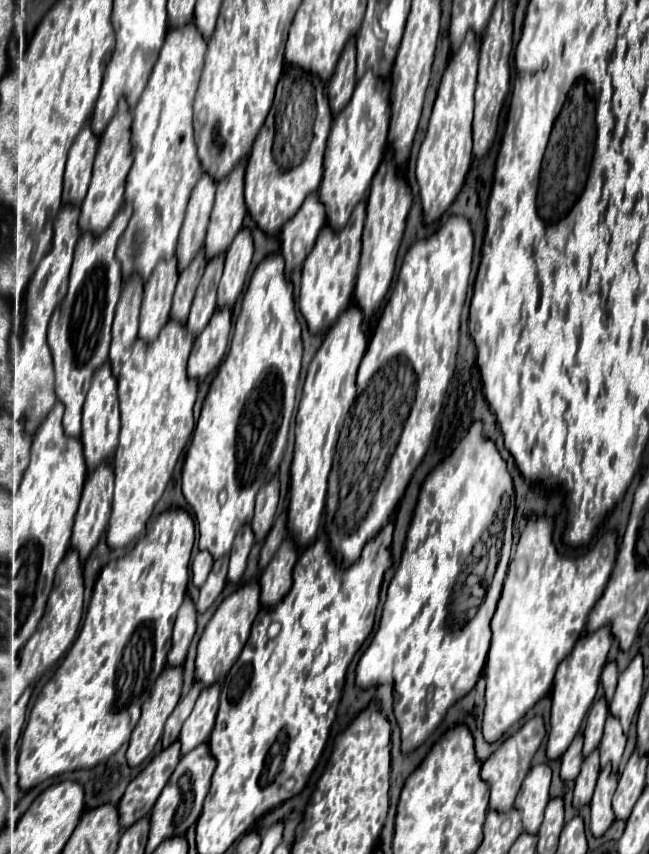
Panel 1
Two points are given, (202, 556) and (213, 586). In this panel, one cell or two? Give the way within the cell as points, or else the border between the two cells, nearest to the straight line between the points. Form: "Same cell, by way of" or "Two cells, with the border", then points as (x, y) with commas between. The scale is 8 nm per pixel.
Two cells, with the border (200, 588), (203, 586), (203, 583), (205, 583), (205, 581), (207, 580), (207, 577), (211, 572), (214, 560)

